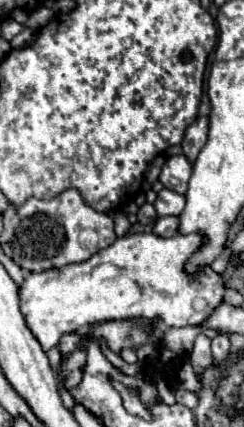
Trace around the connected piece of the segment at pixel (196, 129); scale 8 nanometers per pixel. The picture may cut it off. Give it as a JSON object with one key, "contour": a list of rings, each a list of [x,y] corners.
{"contour":[[[198,115],[196,121],[190,127],[186,127],[186,133],[182,139],[182,149],[184,149],[184,155],[190,163],[196,161],[200,149],[204,147],[206,135],[208,135],[208,117]]]}

